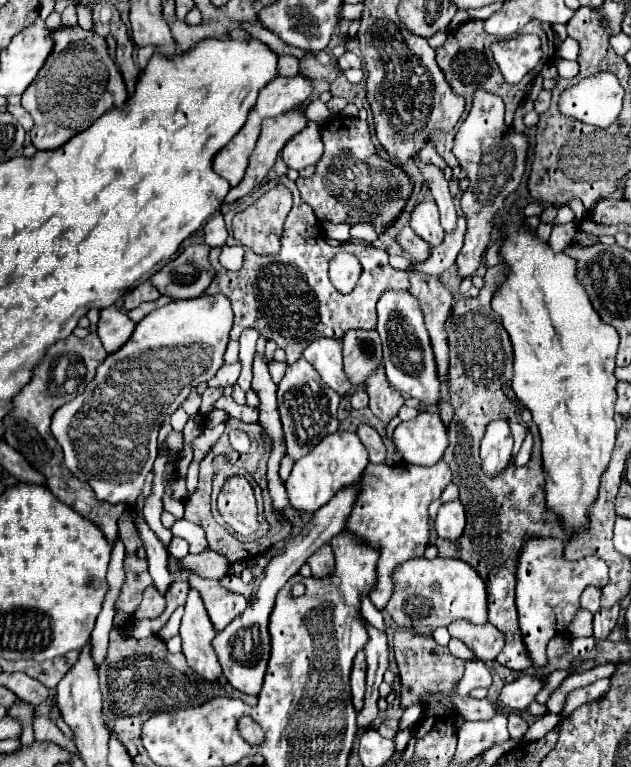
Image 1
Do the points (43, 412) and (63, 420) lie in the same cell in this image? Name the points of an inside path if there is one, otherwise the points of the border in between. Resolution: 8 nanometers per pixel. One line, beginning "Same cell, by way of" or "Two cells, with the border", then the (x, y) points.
Two cells, with the border (86, 388), (77, 398), (59, 408), (52, 419), (50, 429), (58, 445), (62, 448), (64, 460)

